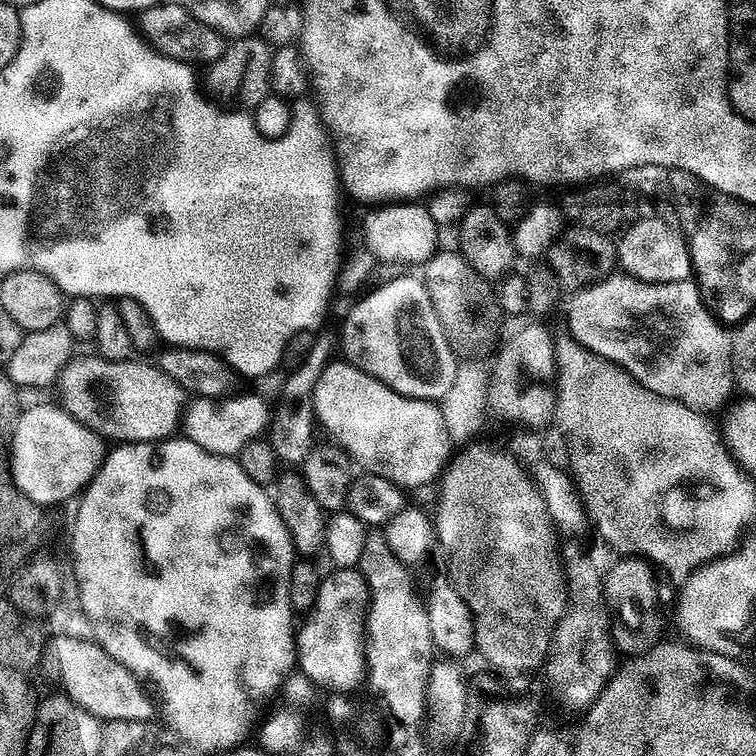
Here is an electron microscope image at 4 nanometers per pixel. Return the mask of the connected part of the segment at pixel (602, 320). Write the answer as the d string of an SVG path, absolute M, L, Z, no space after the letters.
M613 274L575 293L573 300L568 312L573 339L587 352L629 372L646 390L705 414L716 414L712 412L723 409L733 399L732 391L735 393L738 385L732 336L724 333L725 325L713 316L695 283L647 284L627 274Z

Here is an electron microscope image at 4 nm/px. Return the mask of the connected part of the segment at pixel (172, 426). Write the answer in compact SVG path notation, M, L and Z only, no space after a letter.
M103 358L96 360L73 359L64 371L64 401L62 407L78 422L82 422L90 430L94 430L105 441L120 440L124 444L155 444L162 440L175 437L176 427L181 427L186 416L186 393L167 374L160 371L155 363L139 364L139 359L133 358L114 362Z

